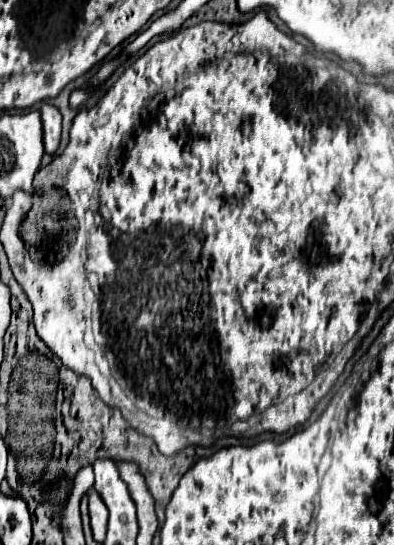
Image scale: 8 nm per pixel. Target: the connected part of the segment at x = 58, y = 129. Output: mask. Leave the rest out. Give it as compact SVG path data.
M42 104L42 124L44 124L44 148L48 154L54 154L60 146L60 134L62 134L62 114L52 104Z

